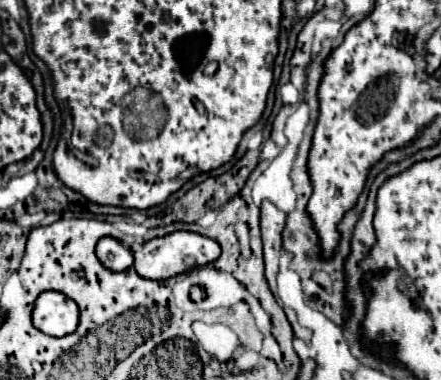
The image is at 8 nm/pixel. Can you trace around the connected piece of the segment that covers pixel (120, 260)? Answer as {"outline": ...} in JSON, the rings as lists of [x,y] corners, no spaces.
{"outline":[[[105,237],[97,243],[97,257],[109,271],[117,271],[117,273],[133,265],[131,251],[113,237]]]}

